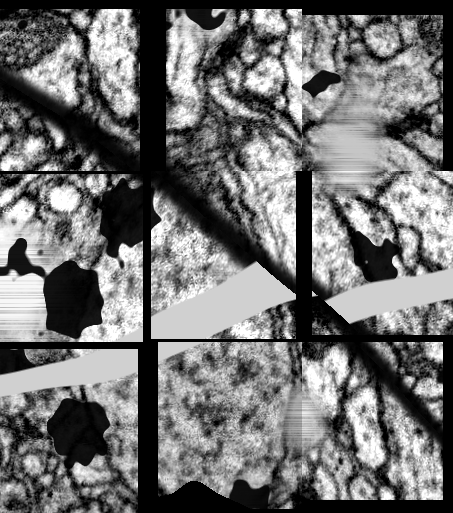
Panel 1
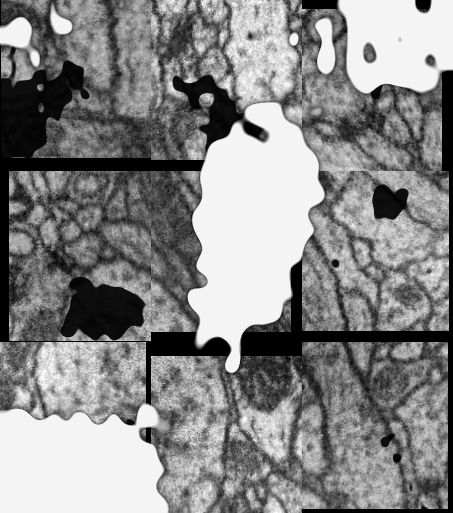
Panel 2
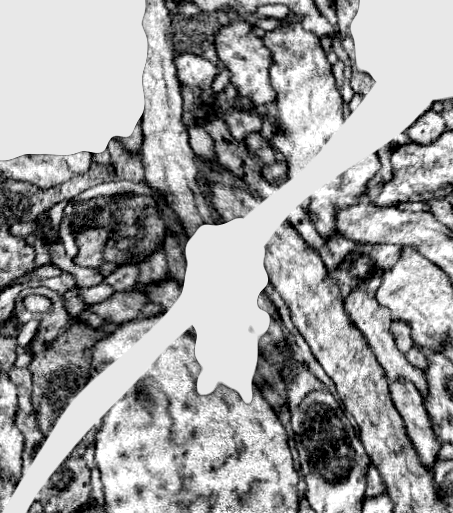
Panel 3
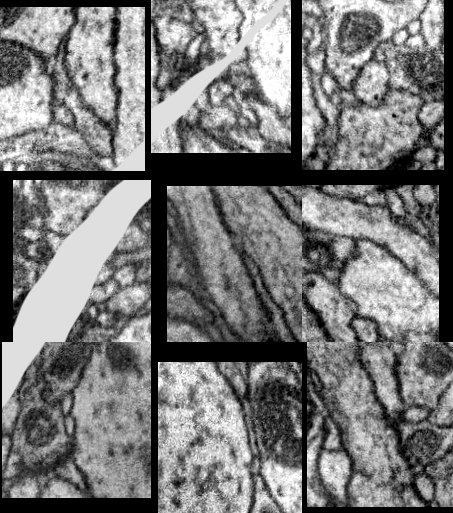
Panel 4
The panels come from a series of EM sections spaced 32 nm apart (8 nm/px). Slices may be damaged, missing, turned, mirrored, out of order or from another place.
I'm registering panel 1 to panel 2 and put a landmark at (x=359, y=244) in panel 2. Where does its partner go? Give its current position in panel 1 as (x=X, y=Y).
(x=404, y=235)

